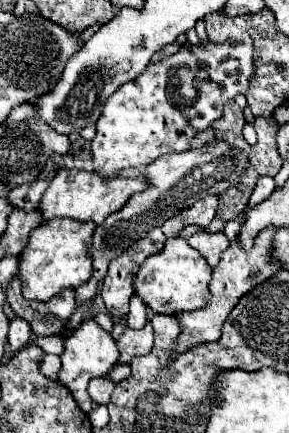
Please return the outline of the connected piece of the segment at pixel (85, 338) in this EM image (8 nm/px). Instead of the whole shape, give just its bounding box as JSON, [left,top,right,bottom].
[59,317,119,413]

